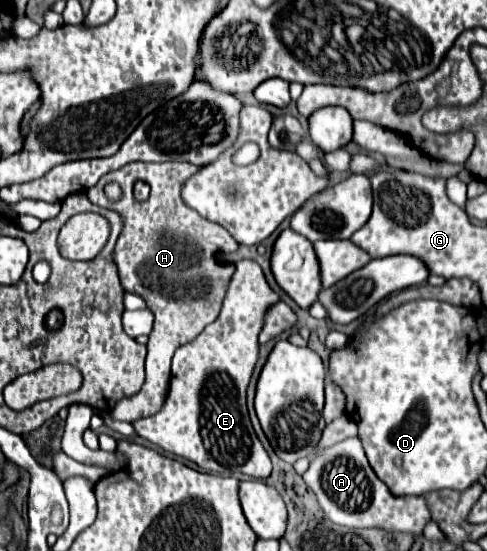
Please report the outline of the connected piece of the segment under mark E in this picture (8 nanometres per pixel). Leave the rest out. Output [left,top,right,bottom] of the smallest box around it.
[133,261,279,479]

